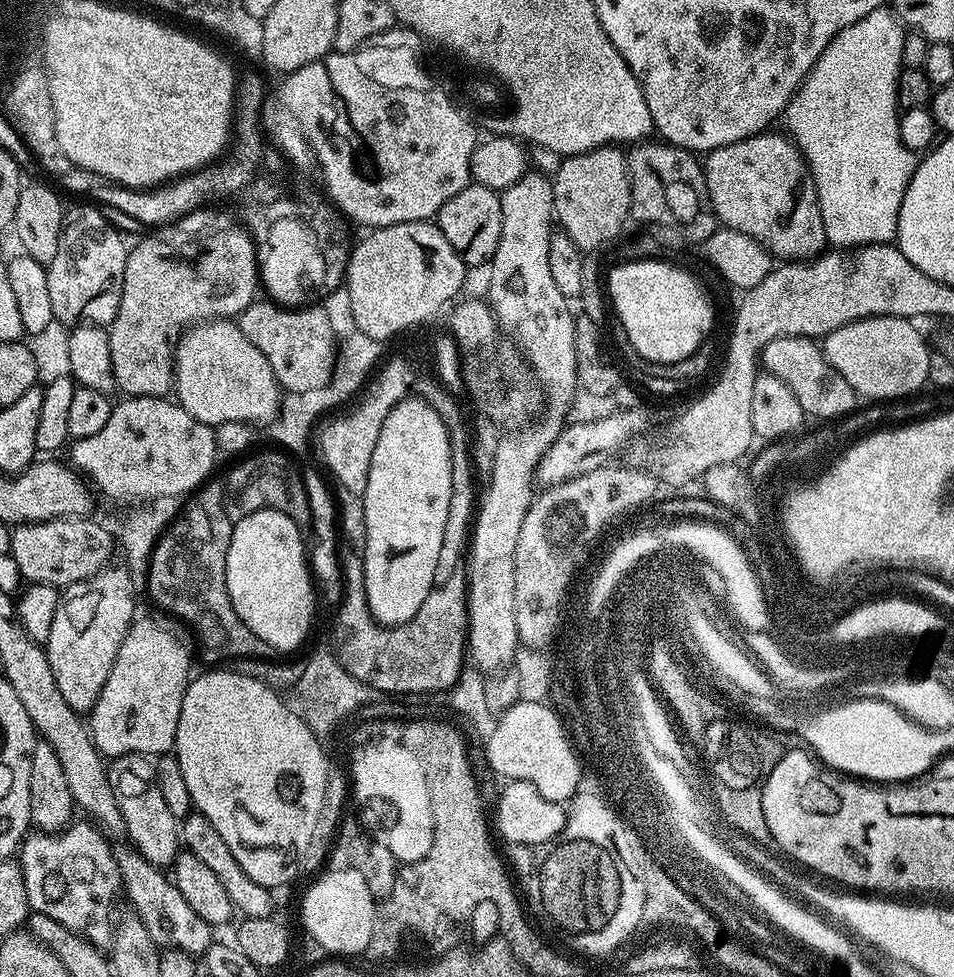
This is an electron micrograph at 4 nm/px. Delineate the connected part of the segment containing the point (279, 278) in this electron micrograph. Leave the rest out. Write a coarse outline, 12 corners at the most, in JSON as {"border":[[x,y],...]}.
{"border":[[294,219],[260,244],[263,289],[301,307],[322,278],[316,244]]}

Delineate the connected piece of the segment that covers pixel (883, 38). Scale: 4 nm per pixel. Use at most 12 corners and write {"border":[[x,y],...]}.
{"border":[[904,25],[846,26],[782,117],[836,250],[895,241]]}

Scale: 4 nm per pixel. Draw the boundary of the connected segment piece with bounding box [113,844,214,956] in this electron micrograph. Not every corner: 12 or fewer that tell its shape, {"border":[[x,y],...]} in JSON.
{"border":[[113,852],[125,897],[159,948],[202,956],[213,927],[157,865]]}

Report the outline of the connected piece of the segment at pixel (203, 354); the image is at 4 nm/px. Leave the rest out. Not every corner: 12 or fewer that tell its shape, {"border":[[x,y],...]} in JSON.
{"border":[[239,323],[174,344],[174,396],[198,422],[268,426],[282,389]]}

